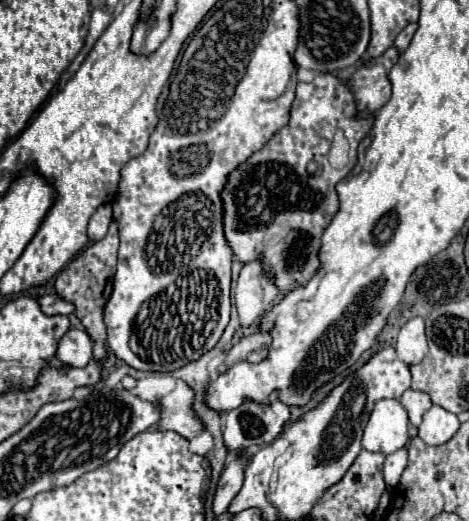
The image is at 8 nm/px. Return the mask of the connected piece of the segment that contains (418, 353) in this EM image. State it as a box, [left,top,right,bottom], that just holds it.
[396,318,428,366]

